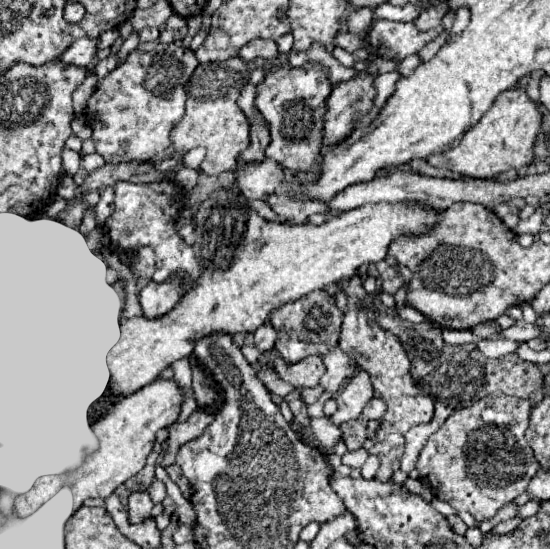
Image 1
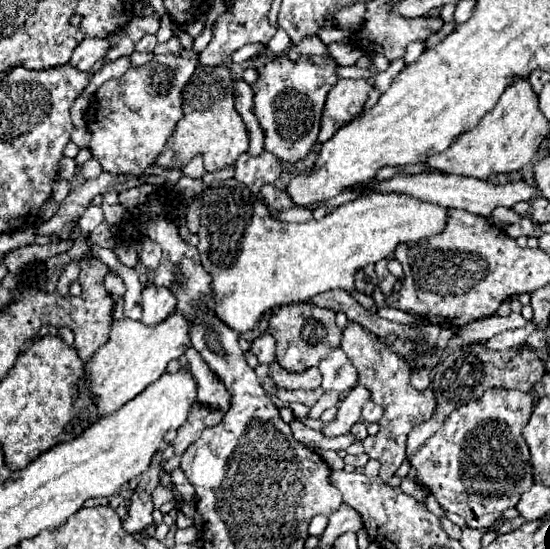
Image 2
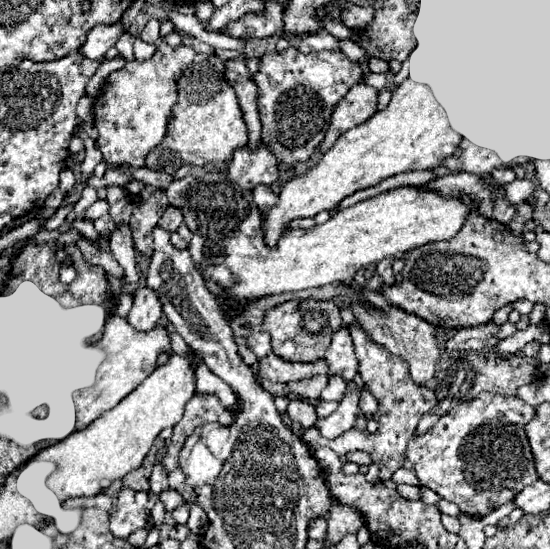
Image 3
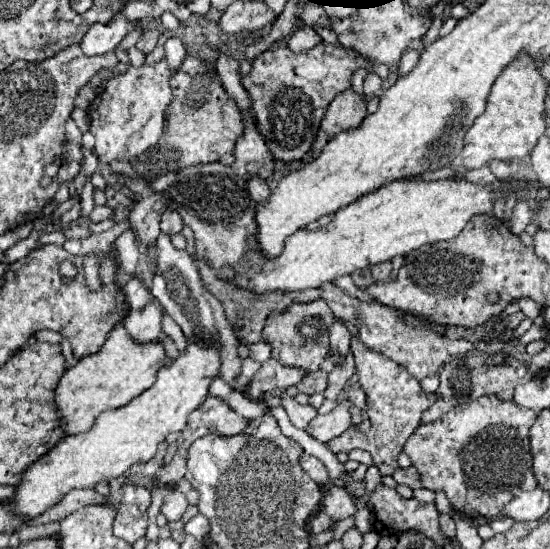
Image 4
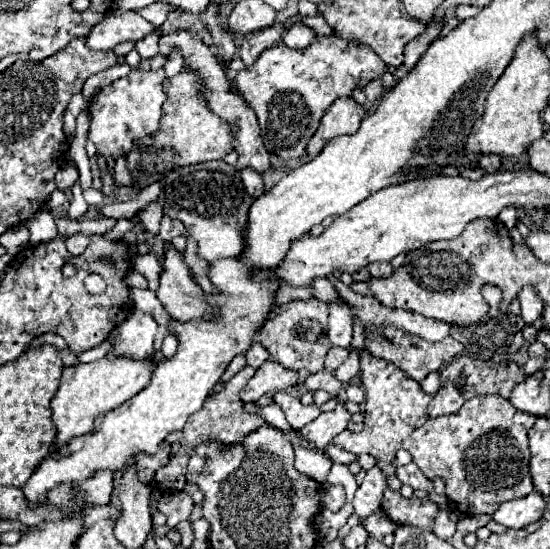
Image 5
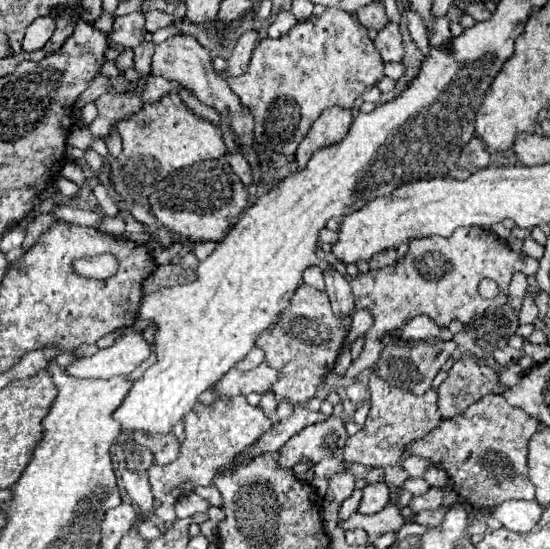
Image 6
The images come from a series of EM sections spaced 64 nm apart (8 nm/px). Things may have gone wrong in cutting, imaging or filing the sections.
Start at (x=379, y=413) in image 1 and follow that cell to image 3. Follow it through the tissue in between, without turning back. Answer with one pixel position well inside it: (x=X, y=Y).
(x=370, y=405)

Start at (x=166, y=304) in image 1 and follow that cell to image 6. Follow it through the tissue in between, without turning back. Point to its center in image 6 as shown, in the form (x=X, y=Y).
(x=124, y=357)

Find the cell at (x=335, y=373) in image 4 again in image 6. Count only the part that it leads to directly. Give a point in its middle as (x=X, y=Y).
(x=440, y=277)

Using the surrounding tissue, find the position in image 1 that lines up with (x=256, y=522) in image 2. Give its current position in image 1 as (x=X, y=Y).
(x=253, y=522)

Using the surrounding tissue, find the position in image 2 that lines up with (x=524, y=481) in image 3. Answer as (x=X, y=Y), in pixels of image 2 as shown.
(x=520, y=491)

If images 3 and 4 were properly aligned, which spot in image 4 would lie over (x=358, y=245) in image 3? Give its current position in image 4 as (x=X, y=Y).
(x=356, y=247)

